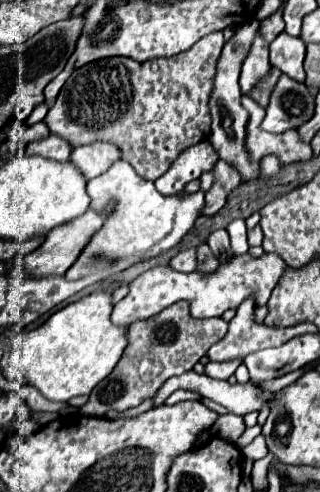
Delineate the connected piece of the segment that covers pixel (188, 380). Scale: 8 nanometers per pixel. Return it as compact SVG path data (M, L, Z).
M189 370L189 374L169 378L161 386L161 390L157 390L157 394L151 398L153 408L161 406L169 398L169 394L173 394L179 388L199 392L201 396L207 396L213 402L219 402L233 414L259 412L259 408L263 406L265 400L269 400L269 404L273 404L273 398L275 398L273 392L257 394L257 388L253 384L229 384L227 380L215 380L205 374L197 374L195 370Z

